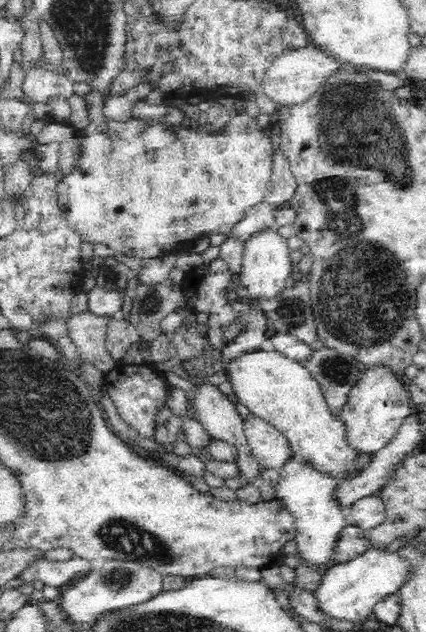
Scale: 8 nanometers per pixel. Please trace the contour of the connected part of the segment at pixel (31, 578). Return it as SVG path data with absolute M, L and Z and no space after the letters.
M72 557L64 562L48 561L45 558L39 559L32 567L23 571L21 581L25 585L31 585L35 581L41 581L44 586L61 589L71 579L78 578L79 575L87 575L92 563L79 557Z

